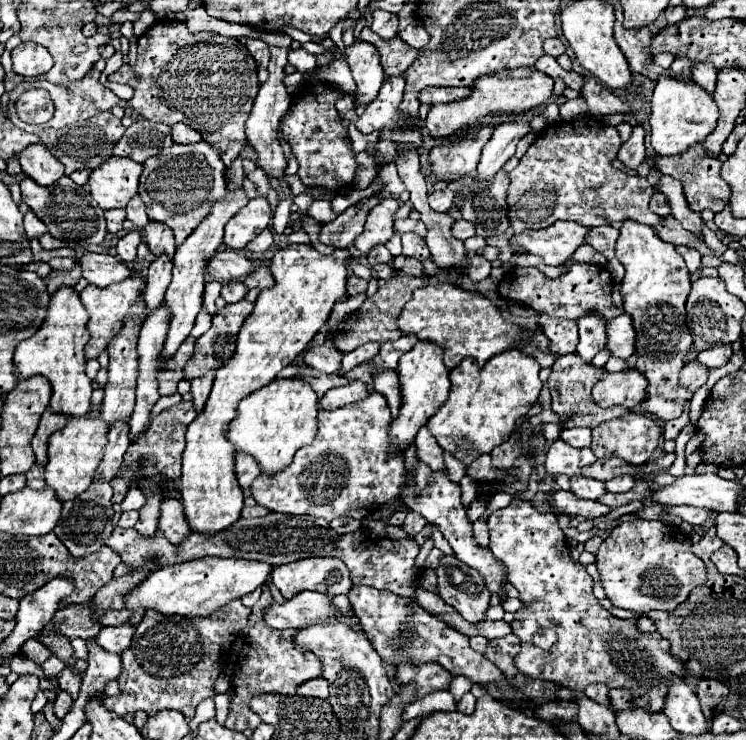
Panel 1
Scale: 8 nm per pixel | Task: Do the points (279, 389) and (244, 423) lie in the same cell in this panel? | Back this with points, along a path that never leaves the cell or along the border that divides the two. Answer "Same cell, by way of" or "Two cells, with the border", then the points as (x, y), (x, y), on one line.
Same cell, by way of (260, 398)

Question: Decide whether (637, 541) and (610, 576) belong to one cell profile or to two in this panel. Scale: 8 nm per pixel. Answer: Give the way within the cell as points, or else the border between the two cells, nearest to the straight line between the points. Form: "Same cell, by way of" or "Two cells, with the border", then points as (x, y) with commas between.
Same cell, by way of (607, 574)

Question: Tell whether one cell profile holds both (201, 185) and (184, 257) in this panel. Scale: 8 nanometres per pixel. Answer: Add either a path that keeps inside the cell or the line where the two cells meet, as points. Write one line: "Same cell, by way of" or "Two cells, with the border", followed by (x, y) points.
Two cells, with the border (177, 246), (182, 245), (190, 236), (190, 233), (210, 213), (212, 205), (215, 205), (218, 199), (225, 197), (229, 192)

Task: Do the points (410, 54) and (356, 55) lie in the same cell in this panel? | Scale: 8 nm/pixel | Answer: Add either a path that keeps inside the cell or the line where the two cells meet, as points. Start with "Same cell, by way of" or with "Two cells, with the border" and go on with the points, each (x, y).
Two cells, with the border (362, 40), (376, 47), (377, 52), (380, 56), (381, 68), (384, 70), (385, 73), (385, 78)

